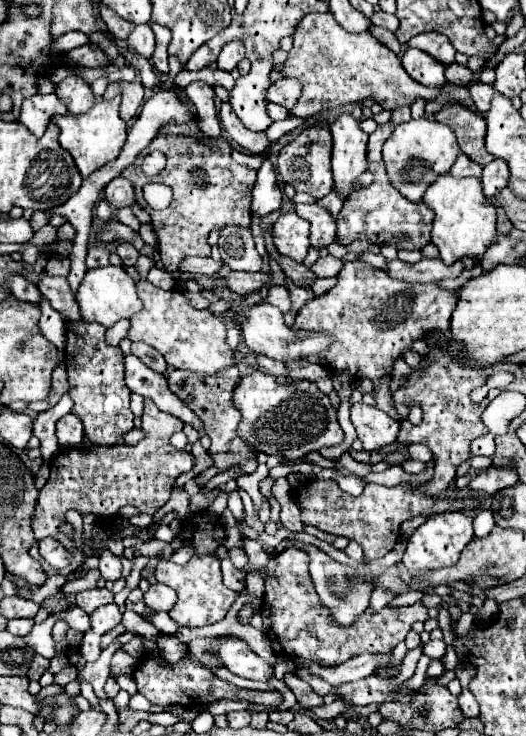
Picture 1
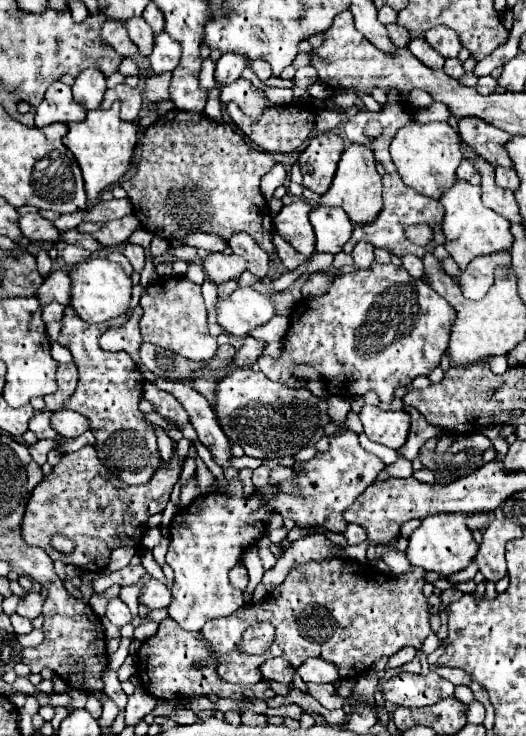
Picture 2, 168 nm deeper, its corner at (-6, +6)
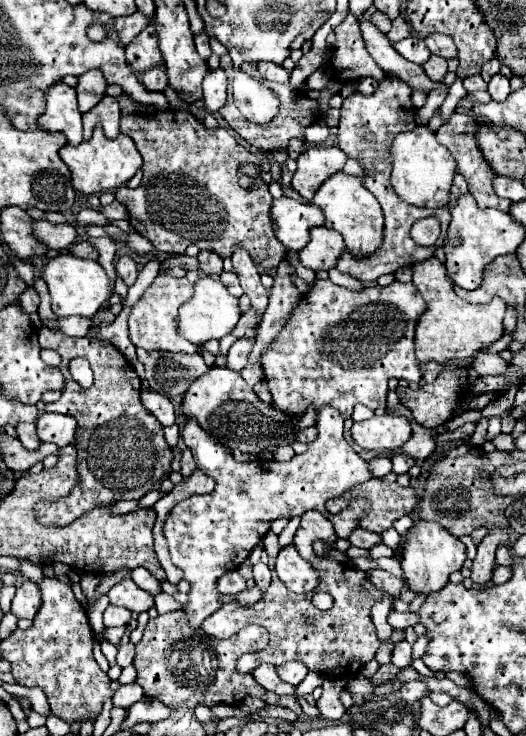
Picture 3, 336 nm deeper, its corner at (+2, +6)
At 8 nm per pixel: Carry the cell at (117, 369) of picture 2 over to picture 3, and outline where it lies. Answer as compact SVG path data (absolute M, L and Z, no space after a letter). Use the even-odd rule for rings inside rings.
M102 312L96 316L94 328L84 338L70 338L44 326L38 330L40 346L52 348L62 356L58 368L64 376L68 376L68 362L76 356L86 358L94 370L94 384L88 390L68 378L62 398L54 404L46 404L46 412L68 414L78 422L76 468L80 482L64 500L36 504L36 520L40 520L40 524L68 526L92 508L120 500L138 500L156 490L172 472L172 448L164 440L164 428L160 422L140 402L138 374L132 364L128 364L128 360L112 348L112 344L100 344L100 340L96 340L96 332L102 324L100 316Z

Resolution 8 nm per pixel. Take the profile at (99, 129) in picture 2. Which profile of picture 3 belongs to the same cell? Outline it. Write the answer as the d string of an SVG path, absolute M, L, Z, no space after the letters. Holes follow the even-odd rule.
M96 128L92 140L82 142L80 146L66 144L60 150L60 158L70 168L74 190L78 190L82 194L88 194L88 196L90 194L100 194L100 192L106 192L106 190L116 190L120 186L124 186L142 166L142 156L136 150L130 136L120 134L116 140L108 140L102 134L100 128Z

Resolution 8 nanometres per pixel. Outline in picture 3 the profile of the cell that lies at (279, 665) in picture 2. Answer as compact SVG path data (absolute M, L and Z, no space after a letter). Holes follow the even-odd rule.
M262 664L262 666L258 666L258 668L252 672L252 676L256 678L256 682L258 682L264 690L270 690L270 692L274 692L274 694L278 694L278 696L294 694L294 688L292 688L290 684L286 684L286 682L280 680L280 676L276 674L276 668L274 668L272 664Z

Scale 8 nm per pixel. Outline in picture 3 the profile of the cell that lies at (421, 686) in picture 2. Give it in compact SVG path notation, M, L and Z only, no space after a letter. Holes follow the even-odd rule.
M410 680L400 688L398 698L402 698L408 704L414 704L424 696L424 692L426 692L426 682L424 680Z

